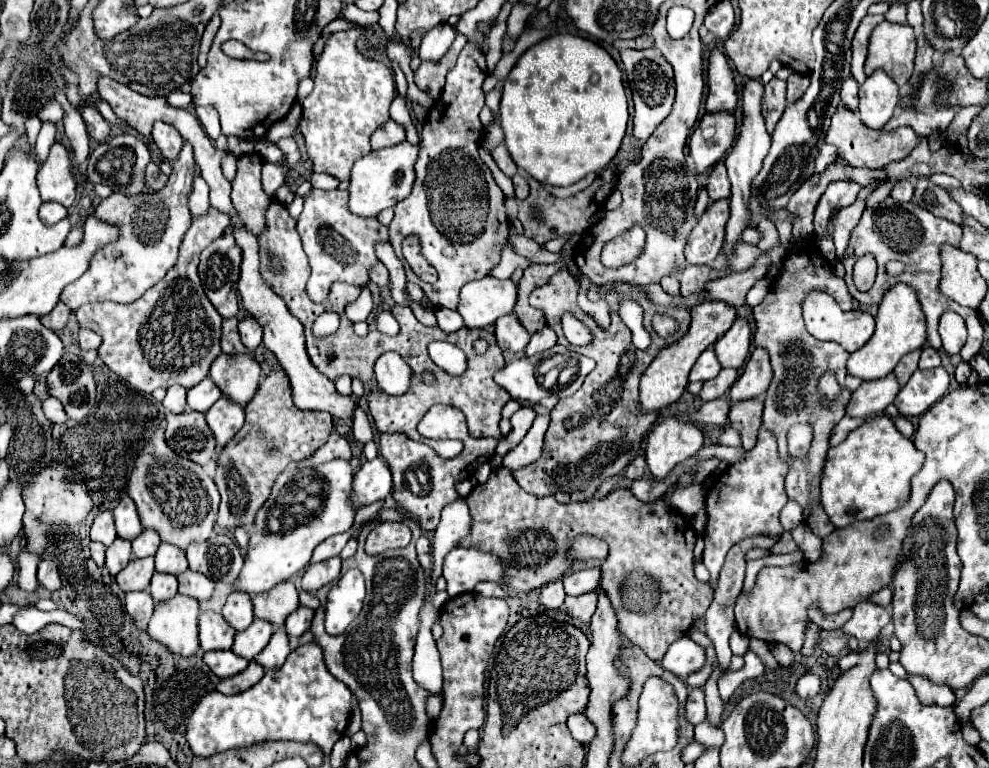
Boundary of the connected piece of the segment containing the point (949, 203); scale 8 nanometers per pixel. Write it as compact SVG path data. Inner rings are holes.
M924 177L916 181L914 201L918 205L924 205L924 209L934 213L936 217L942 217L942 219L948 219L956 225L962 225L962 219L964 219L962 207L944 189L936 187L934 183L930 183Z

